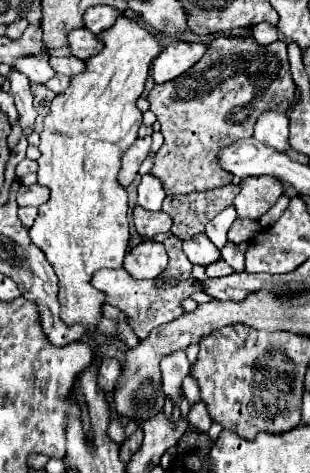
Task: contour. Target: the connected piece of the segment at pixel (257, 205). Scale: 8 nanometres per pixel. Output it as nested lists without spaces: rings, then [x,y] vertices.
[[[256,176],[256,178],[244,178],[242,190],[234,200],[236,212],[240,218],[252,218],[260,220],[282,196],[282,184],[274,176]]]

